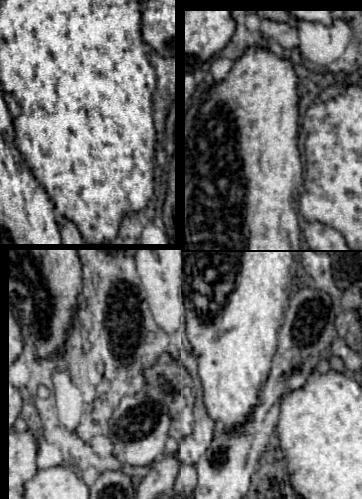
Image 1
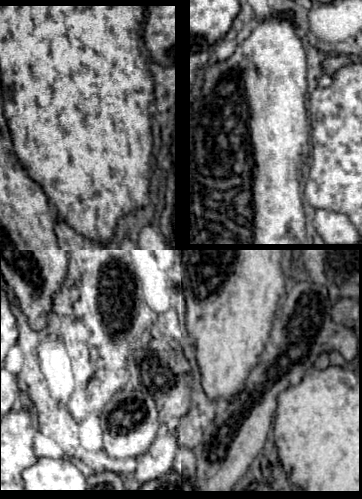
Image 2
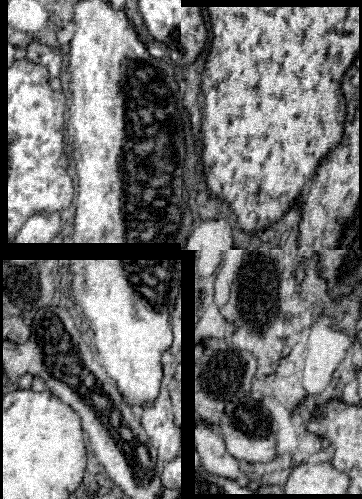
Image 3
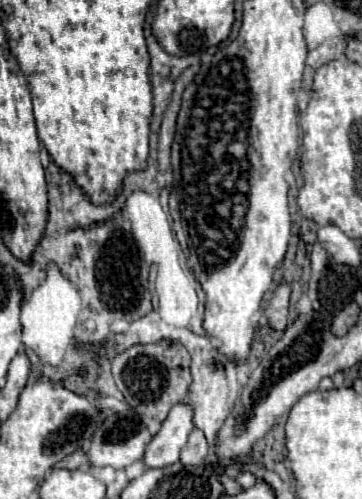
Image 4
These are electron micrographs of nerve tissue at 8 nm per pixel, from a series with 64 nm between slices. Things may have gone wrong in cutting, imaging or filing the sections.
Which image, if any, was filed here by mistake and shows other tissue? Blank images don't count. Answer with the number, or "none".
none

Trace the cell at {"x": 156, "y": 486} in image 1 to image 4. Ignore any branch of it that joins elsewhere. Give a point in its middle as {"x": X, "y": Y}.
{"x": 163, "y": 451}

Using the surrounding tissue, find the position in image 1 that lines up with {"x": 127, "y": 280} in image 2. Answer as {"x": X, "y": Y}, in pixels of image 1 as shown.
{"x": 134, "y": 289}

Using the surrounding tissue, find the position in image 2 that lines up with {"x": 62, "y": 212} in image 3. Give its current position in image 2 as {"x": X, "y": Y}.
{"x": 315, "y": 213}

